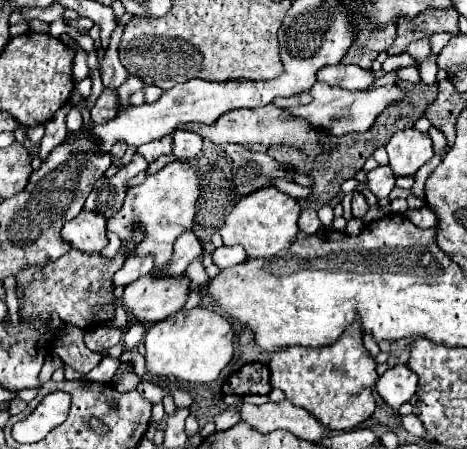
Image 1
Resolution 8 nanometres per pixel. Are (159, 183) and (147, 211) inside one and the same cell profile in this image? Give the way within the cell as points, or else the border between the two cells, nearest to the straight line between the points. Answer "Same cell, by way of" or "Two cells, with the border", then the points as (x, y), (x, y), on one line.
Same cell, by way of (154, 197)

